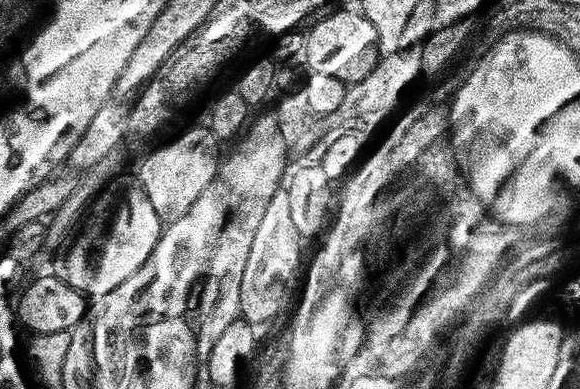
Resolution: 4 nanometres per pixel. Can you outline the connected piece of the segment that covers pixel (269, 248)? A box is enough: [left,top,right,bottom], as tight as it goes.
[238,188,302,328]

